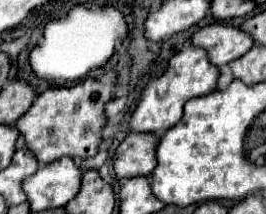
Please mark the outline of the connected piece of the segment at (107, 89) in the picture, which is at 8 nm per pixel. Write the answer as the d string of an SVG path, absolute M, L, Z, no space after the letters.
M107 73L95 79L87 77L75 87L51 87L37 95L29 111L17 121L17 131L41 165L53 163L61 157L87 159L97 153L101 129L105 125L103 105L111 99L113 85L115 75Z

